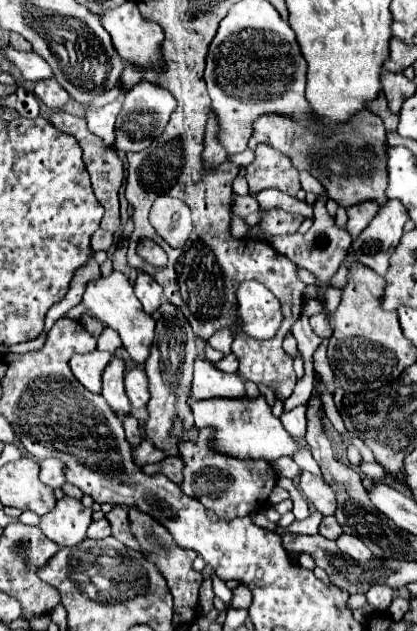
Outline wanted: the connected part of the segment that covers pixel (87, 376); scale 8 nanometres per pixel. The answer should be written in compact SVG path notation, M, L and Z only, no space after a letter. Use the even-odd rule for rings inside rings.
M91 351L85 355L73 355L69 365L75 379L89 389L91 393L101 393L101 373L113 359L111 353L105 351Z

